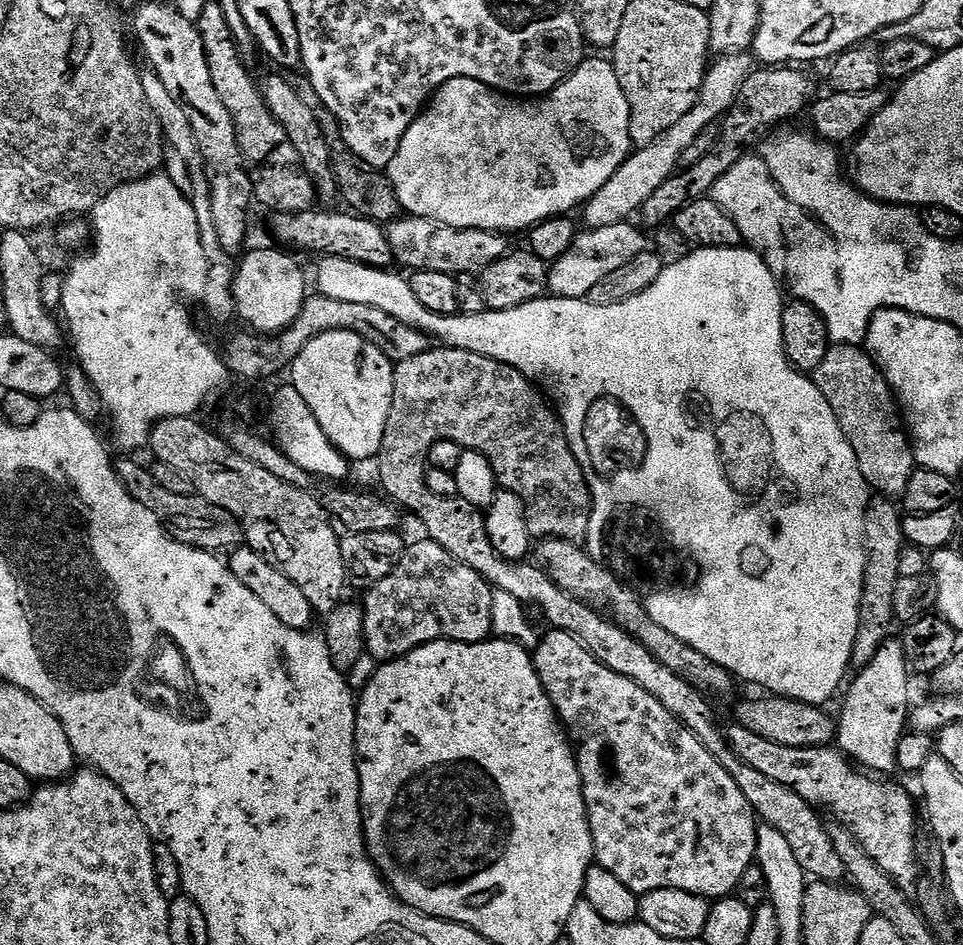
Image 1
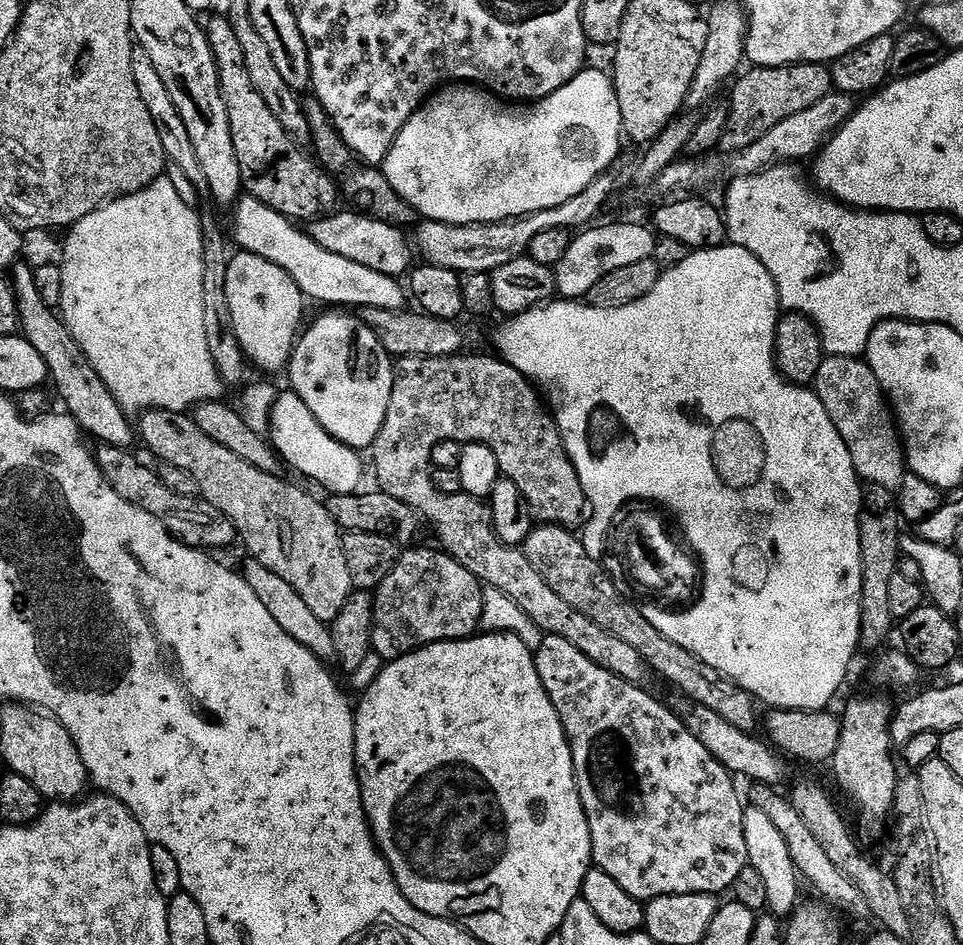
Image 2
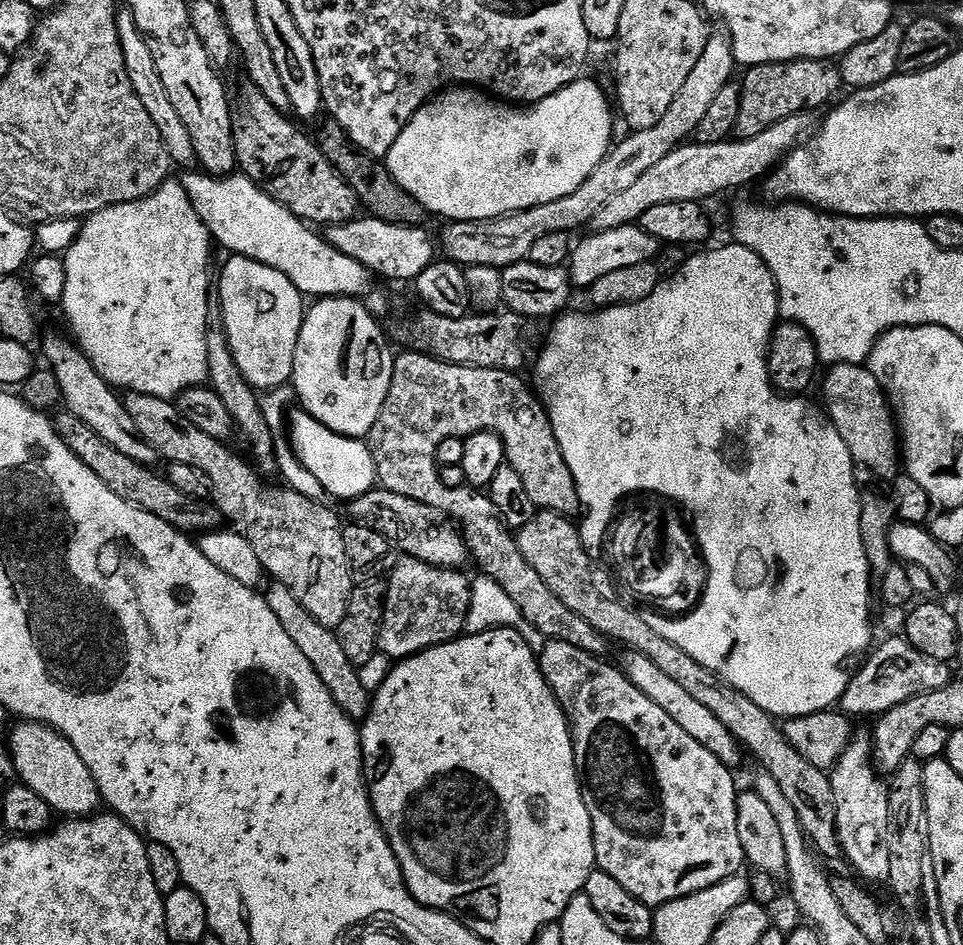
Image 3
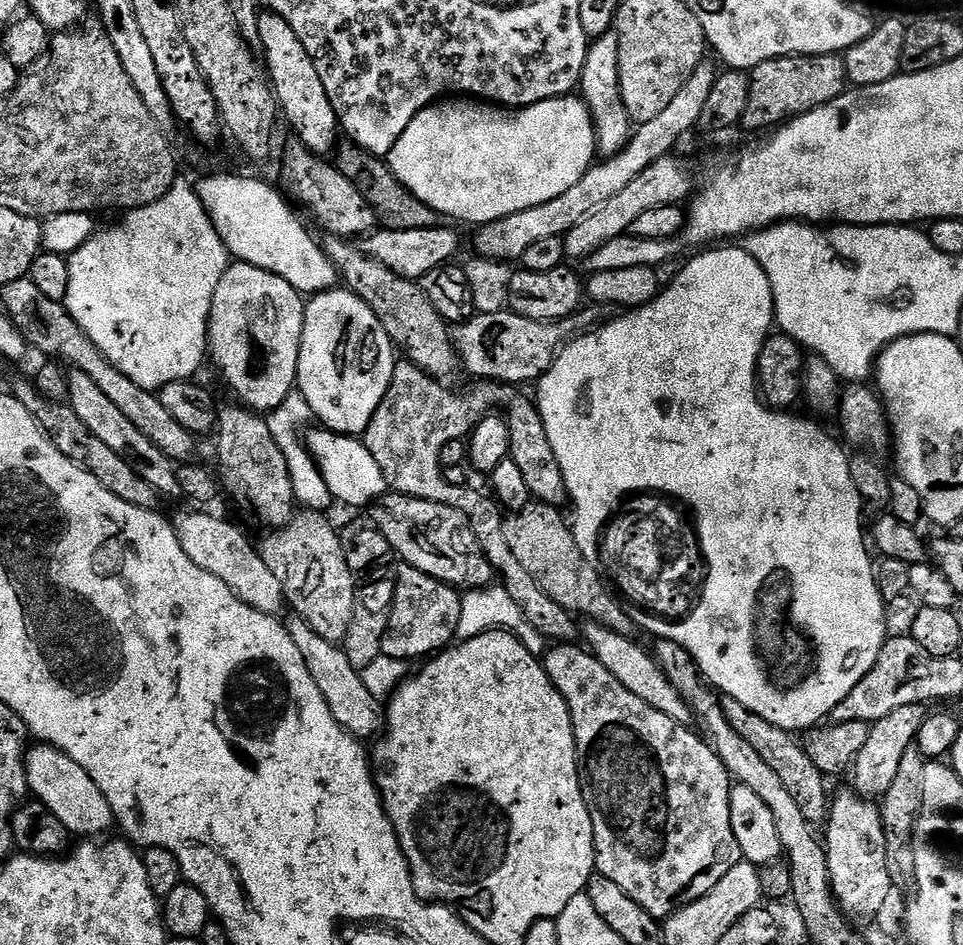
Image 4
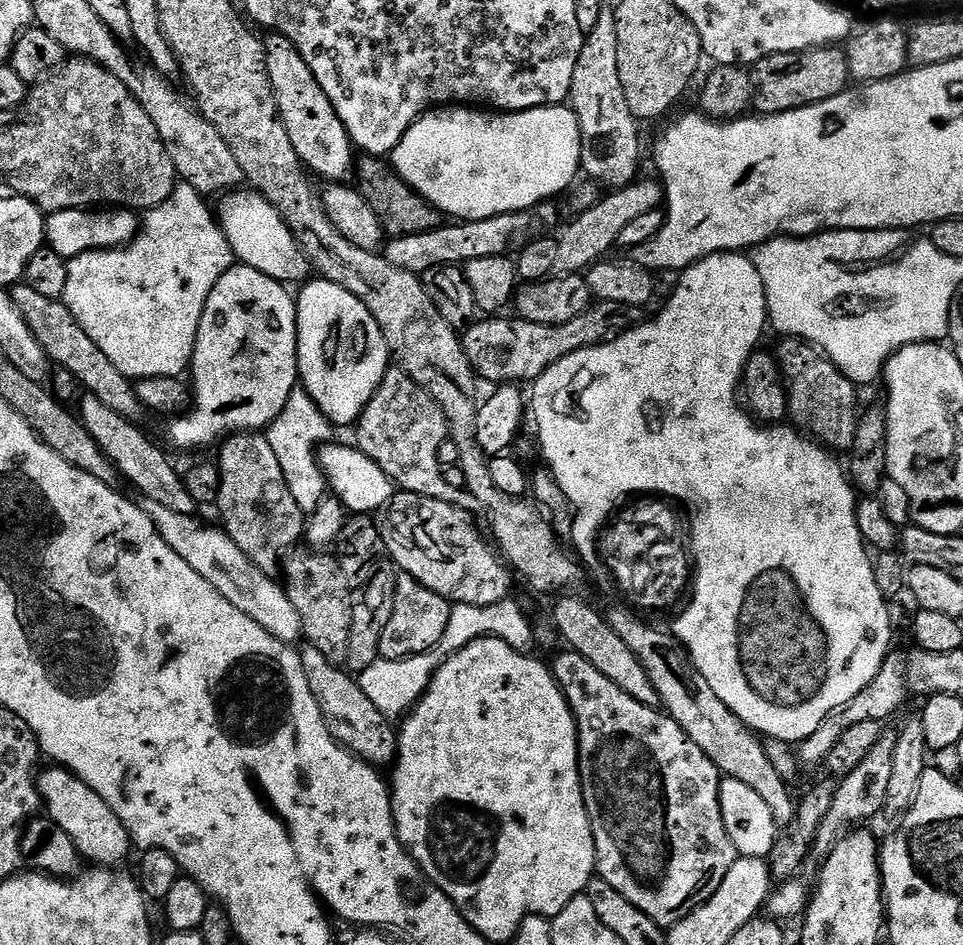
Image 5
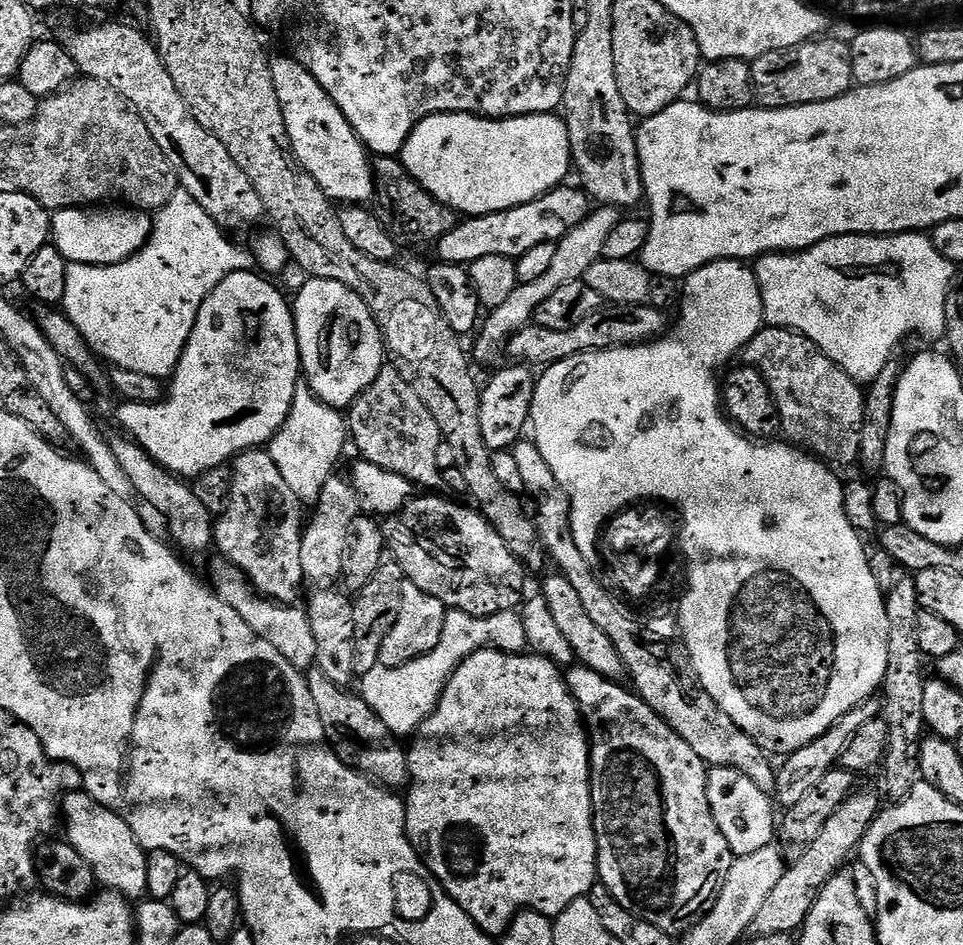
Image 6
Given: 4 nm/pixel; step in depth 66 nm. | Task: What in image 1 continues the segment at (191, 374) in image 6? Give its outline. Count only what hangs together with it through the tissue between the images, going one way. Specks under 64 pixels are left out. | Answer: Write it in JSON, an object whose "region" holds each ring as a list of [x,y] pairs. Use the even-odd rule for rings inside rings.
{"region":[[[279,247],[276,248],[256,248],[253,252],[245,251],[236,265],[236,277],[232,287],[236,315],[240,320],[244,319],[249,324],[245,325],[256,334],[283,332],[290,326],[290,322],[294,322],[298,310],[302,310],[306,299],[304,272],[300,269],[299,262],[295,260],[297,257]]]}

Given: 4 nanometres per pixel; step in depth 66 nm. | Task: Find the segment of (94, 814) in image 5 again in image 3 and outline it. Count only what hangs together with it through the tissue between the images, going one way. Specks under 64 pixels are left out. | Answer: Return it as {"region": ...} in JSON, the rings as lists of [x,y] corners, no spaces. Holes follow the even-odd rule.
{"region":[[[25,720],[11,725],[8,750],[12,757],[12,767],[19,783],[30,786],[34,794],[39,794],[53,813],[64,818],[87,818],[101,807],[100,791],[90,774],[90,766],[82,762],[78,750],[49,724],[38,724],[35,720]]]}

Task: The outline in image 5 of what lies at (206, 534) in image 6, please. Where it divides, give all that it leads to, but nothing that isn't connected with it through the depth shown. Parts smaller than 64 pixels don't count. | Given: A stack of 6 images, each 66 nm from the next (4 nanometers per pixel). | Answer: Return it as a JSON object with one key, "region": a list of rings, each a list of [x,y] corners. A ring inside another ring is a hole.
{"region":[[[87,394],[81,395],[78,400],[80,412],[78,419],[84,428],[98,442],[98,446],[110,458],[110,462],[116,467],[117,473],[124,476],[141,492],[144,500],[158,502],[166,510],[174,510],[183,516],[191,516],[197,511],[197,504],[190,498],[190,494],[184,485],[184,477],[174,465],[168,461],[168,456],[137,426],[133,421],[122,418],[122,414],[114,414],[110,406],[102,406],[98,398]]]}

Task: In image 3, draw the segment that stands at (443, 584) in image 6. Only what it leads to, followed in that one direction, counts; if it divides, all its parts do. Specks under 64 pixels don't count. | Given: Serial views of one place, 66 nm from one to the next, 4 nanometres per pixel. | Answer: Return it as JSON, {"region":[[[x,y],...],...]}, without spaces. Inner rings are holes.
{"region":[[[376,486],[371,492],[354,497],[347,505],[351,519],[363,528],[374,528],[381,532],[399,551],[406,556],[413,556],[435,568],[463,569],[469,563],[468,548],[459,527],[449,520],[439,508],[426,506],[422,502],[414,502],[414,498],[402,498],[402,494],[394,494]]]}

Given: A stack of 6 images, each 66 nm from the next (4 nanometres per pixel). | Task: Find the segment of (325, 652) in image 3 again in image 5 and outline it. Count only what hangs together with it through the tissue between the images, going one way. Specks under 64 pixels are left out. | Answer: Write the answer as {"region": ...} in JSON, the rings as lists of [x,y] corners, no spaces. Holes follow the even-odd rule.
{"region":[[[301,647],[299,654],[302,670],[306,670],[306,682],[310,682],[310,690],[314,690],[314,698],[334,739],[357,760],[365,760],[373,766],[391,765],[396,758],[398,732],[384,717],[382,710],[378,710],[378,706],[366,698],[362,686],[341,665],[326,662],[317,648]]]}

